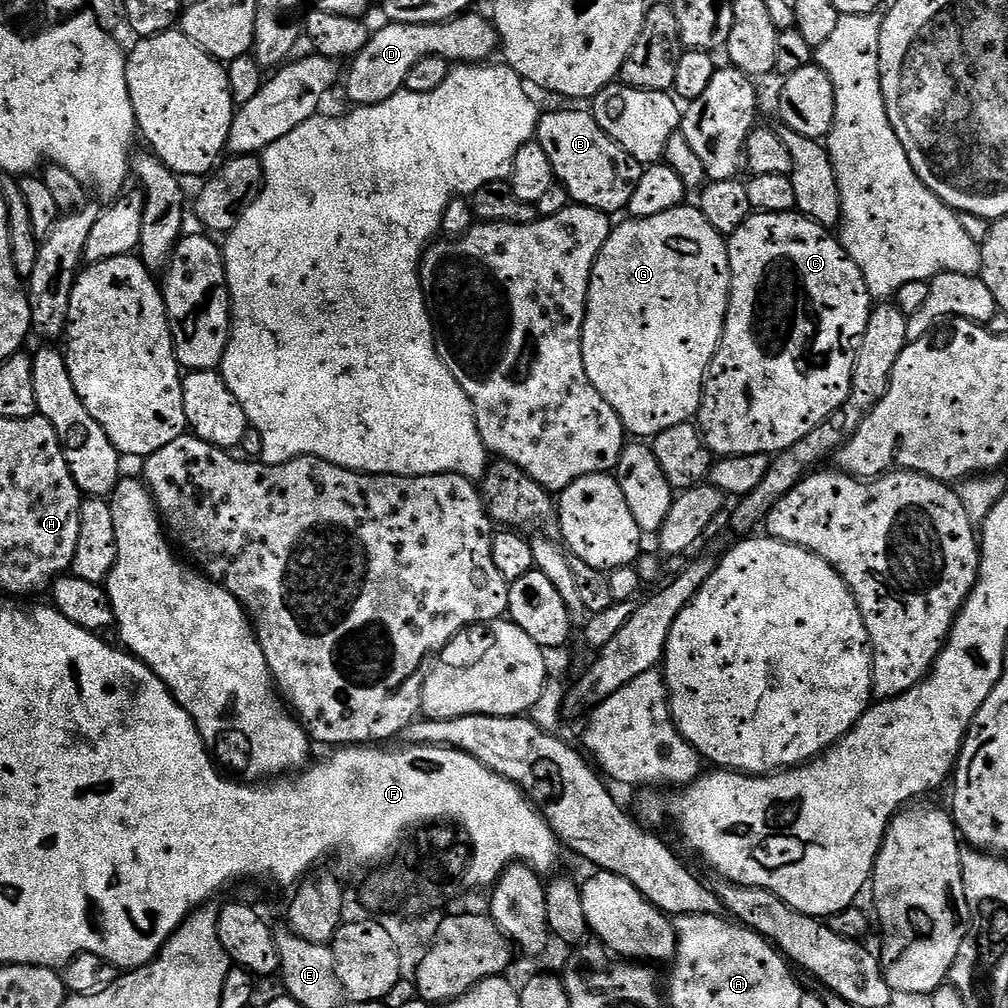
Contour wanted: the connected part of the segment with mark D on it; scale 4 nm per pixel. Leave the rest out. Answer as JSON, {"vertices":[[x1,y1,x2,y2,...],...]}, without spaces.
{"vertices":[[473,14,458,15,452,20,444,21,440,24,395,24,385,23,385,28,380,28,371,33,364,49,358,53,351,61,350,67,346,72,346,84,348,80,348,96,356,106,365,104,377,104,378,102,386,102,386,98,390,98,394,94,398,94,404,88,406,78,410,74,410,70,414,70,414,66,418,66,418,62,422,62,424,58,437,56,443,60,457,64,482,64,493,59,492,56,497,55,500,48,500,35,496,33,495,23,491,19,488,20,484,16,472,16]]}

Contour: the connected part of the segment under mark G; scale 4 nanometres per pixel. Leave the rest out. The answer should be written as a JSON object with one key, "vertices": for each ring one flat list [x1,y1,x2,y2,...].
{"vertices":[[681,206,666,210,666,214,654,214,654,218,641,220,625,219,625,224,617,223,606,238,606,246,594,262,594,270,588,287,588,305,584,315,582,330,582,362,586,362,586,375,594,382,594,390,610,402,618,414,625,433,632,438,651,438,670,430,670,426,687,424,700,411,700,399,704,396,704,385,708,379,708,368,712,364,716,351,720,348,720,339,724,333,724,323,728,313,728,295,732,289,732,271,728,261,728,246,725,237,706,220,699,207]]}

